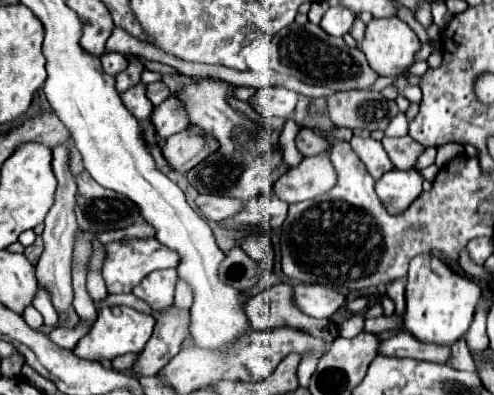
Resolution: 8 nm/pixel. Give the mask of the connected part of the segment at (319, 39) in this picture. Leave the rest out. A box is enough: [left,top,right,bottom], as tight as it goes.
[271,23,377,91]

